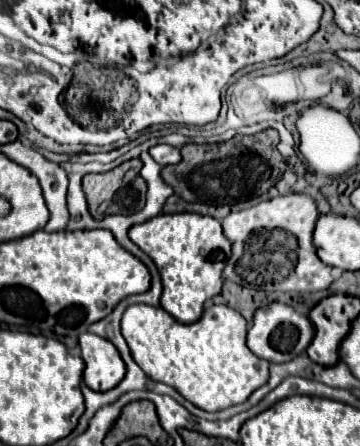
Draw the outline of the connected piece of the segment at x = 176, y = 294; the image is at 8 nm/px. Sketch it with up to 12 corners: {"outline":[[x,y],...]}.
{"outline":[[159,214],[129,230],[161,274],[161,308],[183,324],[221,292],[221,222]]}

